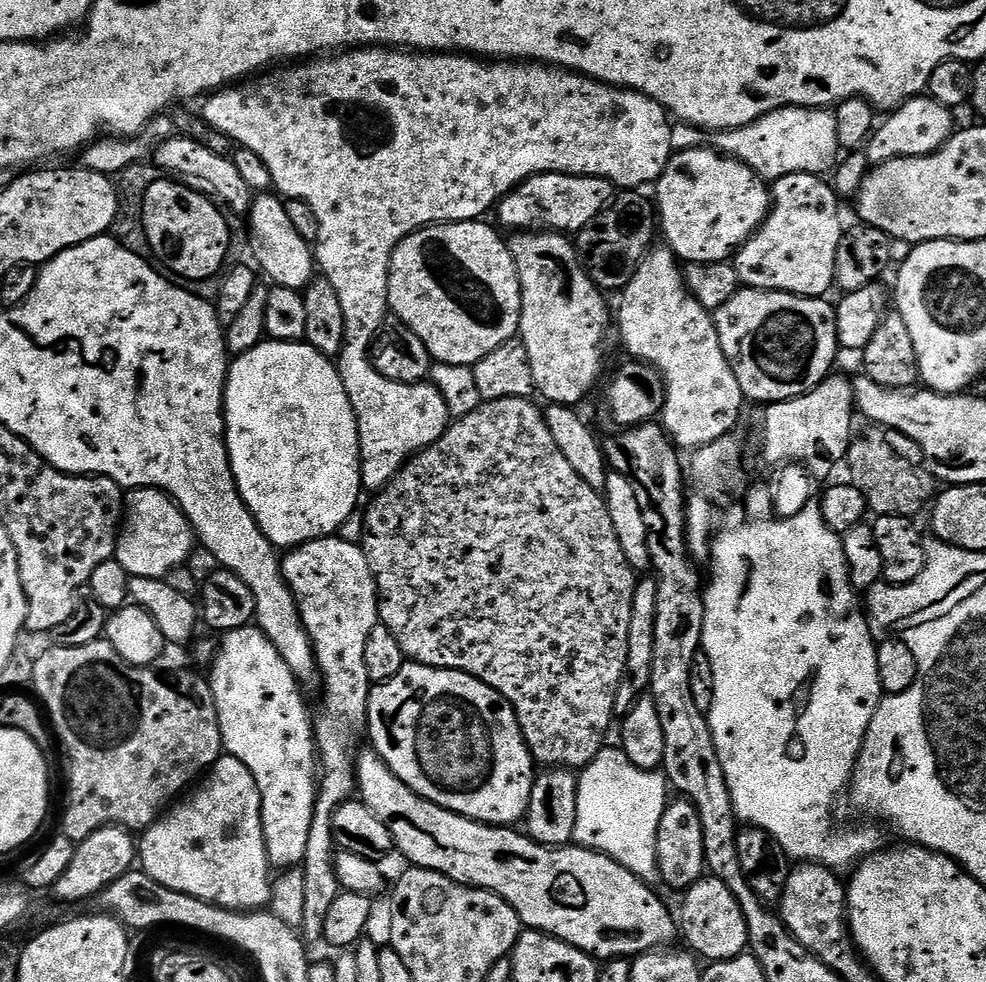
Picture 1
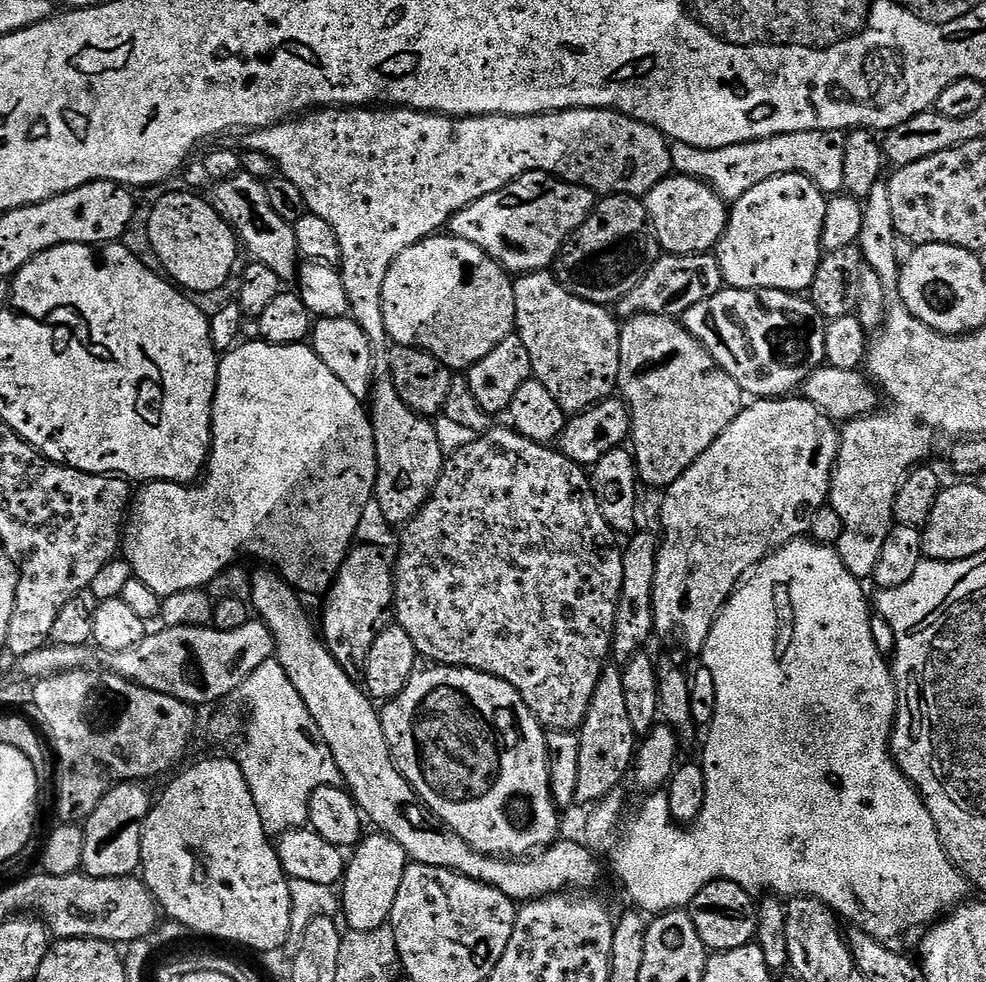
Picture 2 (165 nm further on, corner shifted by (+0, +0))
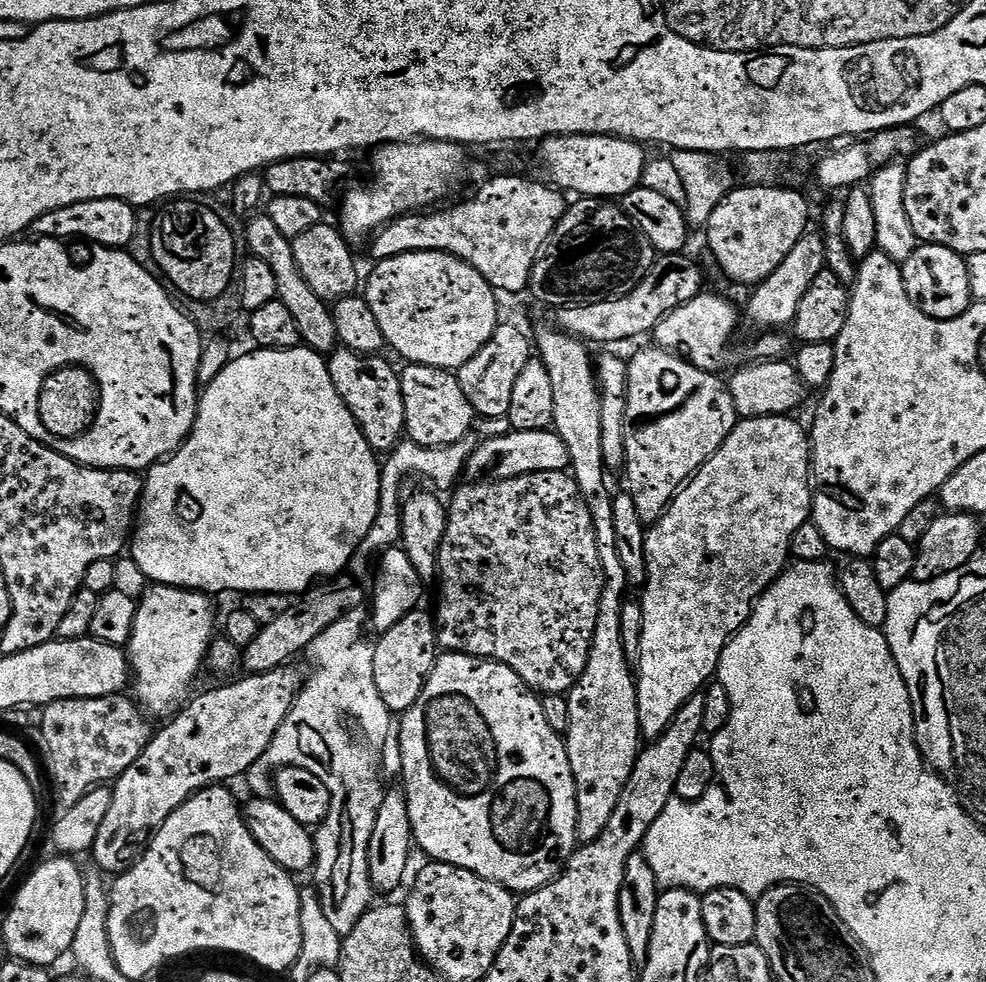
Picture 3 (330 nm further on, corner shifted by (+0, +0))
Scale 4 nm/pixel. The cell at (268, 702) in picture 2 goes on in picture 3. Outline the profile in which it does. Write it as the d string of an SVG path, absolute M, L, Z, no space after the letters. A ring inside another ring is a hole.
M349 607L334 626L330 626L326 633L328 644L328 669L325 672L316 672L312 677L303 681L300 693L296 696L290 714L278 726L278 734L270 742L266 754L246 774L248 788L251 795L257 799L267 799L274 792L274 773L278 768L298 766L302 770L310 770L310 774L318 774L322 782L332 791L330 814L323 824L315 829L316 842L316 881L314 887L322 902L322 910L334 930L338 930L341 938L350 934L354 926L358 926L360 919L373 907L374 889L371 882L370 866L368 865L368 851L370 850L370 834L374 834L374 822L378 818L378 809L382 806L382 798L386 791L386 784L380 781L380 756L372 743L375 740L384 740L388 731L393 731L394 720L388 711L386 702L378 694L378 686L374 686L374 644L364 637L364 627L370 624L370 612L366 607ZM348 720L360 731L360 736L352 733Z

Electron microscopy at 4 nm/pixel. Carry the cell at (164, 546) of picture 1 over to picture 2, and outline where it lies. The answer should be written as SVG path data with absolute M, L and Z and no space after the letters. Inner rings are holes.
M253 338L253 340L252 340L252 341L250 341L250 342L249 342L249 344L244 344L244 343L245 343L245 342L240 342L240 343L237 343L237 345L236 345L236 347L235 347L235 348L233 348L233 349L232 349L232 351L231 351L231 352L225 352L225 353L223 353L223 356L222 356L222 359L221 359L221 360L220 360L220 369L219 369L219 370L218 370L218 382L217 382L217 383L216 383L216 397L215 397L215 398L214 398L214 402L213 402L213 403L212 403L212 451L211 451L211 452L209 452L209 453L208 453L208 463L207 463L207 465L206 465L206 475L205 475L205 476L204 476L204 477L203 477L203 479L201 479L201 480L200 480L200 481L199 481L199 482L196 482L196 483L193 483L193 484L192 484L192 485L191 485L191 486L189 486L189 485L186 485L186 484L171 484L171 483L170 483L170 482L169 482L169 481L168 481L168 480L153 480L153 481L151 481L151 482L148 482L148 483L145 483L145 484L144 484L144 485L143 485L143 487L141 487L141 488L144 488L144 489L142 489L142 490L141 490L141 492L139 492L139 491L137 491L137 492L136 492L136 493L135 493L135 496L134 496L134 499L133 499L133 500L132 500L132 501L131 501L131 504L130 504L130 515L129 515L129 516L128 516L128 517L127 517L127 520L126 520L126 527L125 527L125 529L124 529L124 531L123 531L123 533L122 533L122 556L123 556L123 559L125 559L125 560L127 560L127 561L128 561L128 564L129 564L129 566L131 566L131 567L132 567L132 575L133 575L133 577L135 577L135 579L137 579L137 580L141 580L141 581L142 581L142 582L146 582L146 586L150 586L150 590L154 590L154 594L158 594L158 595L159 595L159 596L160 596L160 597L162 597L162 598L165 598L165 597L170 597L170 596L172 596L172 595L174 595L174 594L175 594L175 593L176 593L176 592L180 592L180 591L186 591L186 590L190 590L190 589L191 589L191 588L203 588L203 589L207 589L207 586L208 586L208 583L209 583L209 582L211 582L211 580L213 580L213 578L215 578L215 576L217 576L217 575L218 575L218 574L222 574L222 570L226 570L226 569L227 569L227 568L230 568L230 567L233 567L233 565L235 565L235 564L236 564L236 563L237 563L237 561L239 561L239 560L236 560L236 559L238 559L238 558L239 558L239 556L240 556L240 555L242 555L242 554L243 554L243 552L245 552L245 554L246 554L246 555L248 555L248 556L257 556L257 558L258 558L258 559L260 559L260 560L265 560L265 562L266 562L266 563L268 563L268 564L265 564L265 565L268 565L268 566L271 566L271 567L272 567L272 568L273 568L273 569L275 569L275 571L276 571L276 572L277 572L277 573L279 573L279 575L281 575L281 576L283 576L283 577L284 577L284 579L285 579L285 580L287 580L287 581L288 581L288 583L289 583L289 584L291 584L291 585L292 585L292 587L293 587L293 588L295 588L295 589L296 589L296 591L297 591L297 593L300 593L300 594L305 594L305 593L304 593L304 592L309 592L309 594L310 594L310 595L312 595L312 596L316 596L316 595L318 595L318 596L317 596L317 597L319 597L319 596L320 596L320 595L321 595L321 594L324 594L324 593L327 593L327 591L328 591L328 589L329 589L329 588L331 588L331 587L332 587L332 585L333 585L333 584L335 584L335 582L336 582L336 576L337 576L337 575L339 575L339 573L340 573L340 568L341 568L341 567L342 567L342 566L343 566L343 564L344 564L344 559L345 559L345 557L347 557L347 556L348 556L348 553L349 553L349 551L350 551L350 549L351 549L351 548L352 548L352 547L353 547L353 544L354 544L354 541L355 541L355 539L356 539L356 531L357 531L357 530L358 530L358 522L360 522L360 521L361 521L361 517L362 517L362 512L363 512L363 511L364 511L364 510L365 510L365 509L366 509L366 504L367 504L367 503L368 503L368 502L370 502L370 501L371 501L371 500L372 500L372 499L373 499L373 498L374 498L374 493L375 493L375 491L376 491L376 447L375 447L375 446L374 446L374 430L373 430L373 429L372 429L372 417L371 417L371 415L370 415L370 412L369 412L369 409L368 409L368 408L367 408L367 407L366 407L366 404L365 404L365 401L363 401L363 400L359 400L359 399L358 399L358 398L354 398L354 394L350 394L350 390L346 390L346 385L344 385L344 383L342 383L342 381L340 381L340 379L339 379L339 378L338 378L338 377L337 377L337 376L336 376L336 375L334 375L334 374L333 374L333 373L332 373L332 371L330 371L330 370L329 370L329 369L328 369L328 367L326 367L326 362L322 362L322 358L318 358L318 354L317 354L317 353L316 353L316 351L315 351L315 350L314 350L314 349L312 349L312 347L310 347L310 346L309 346L309 345L308 345L308 344L307 344L307 343L302 343L302 344L287 344L287 345L286 345L286 346L278 346L278 345L277 345L277 344L267 344L267 342L266 342L266 341L265 341L265 340L261 340L261 339L259 339L259 338Z

